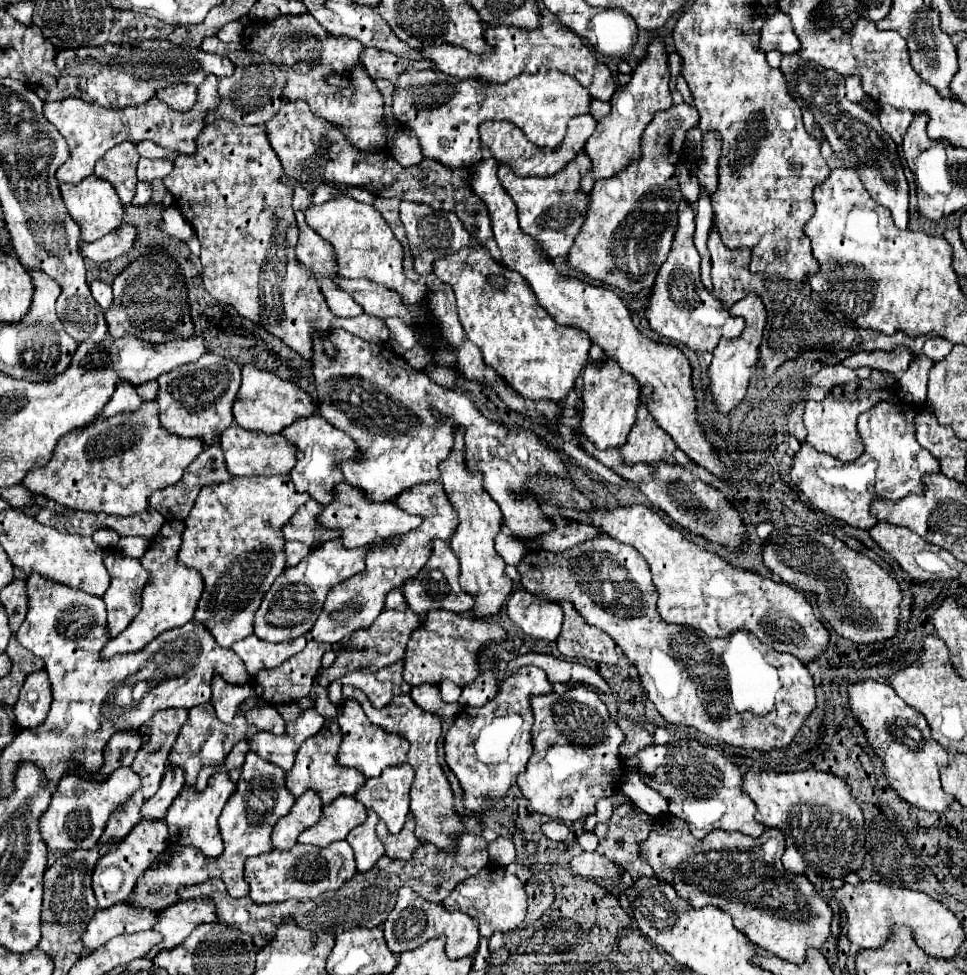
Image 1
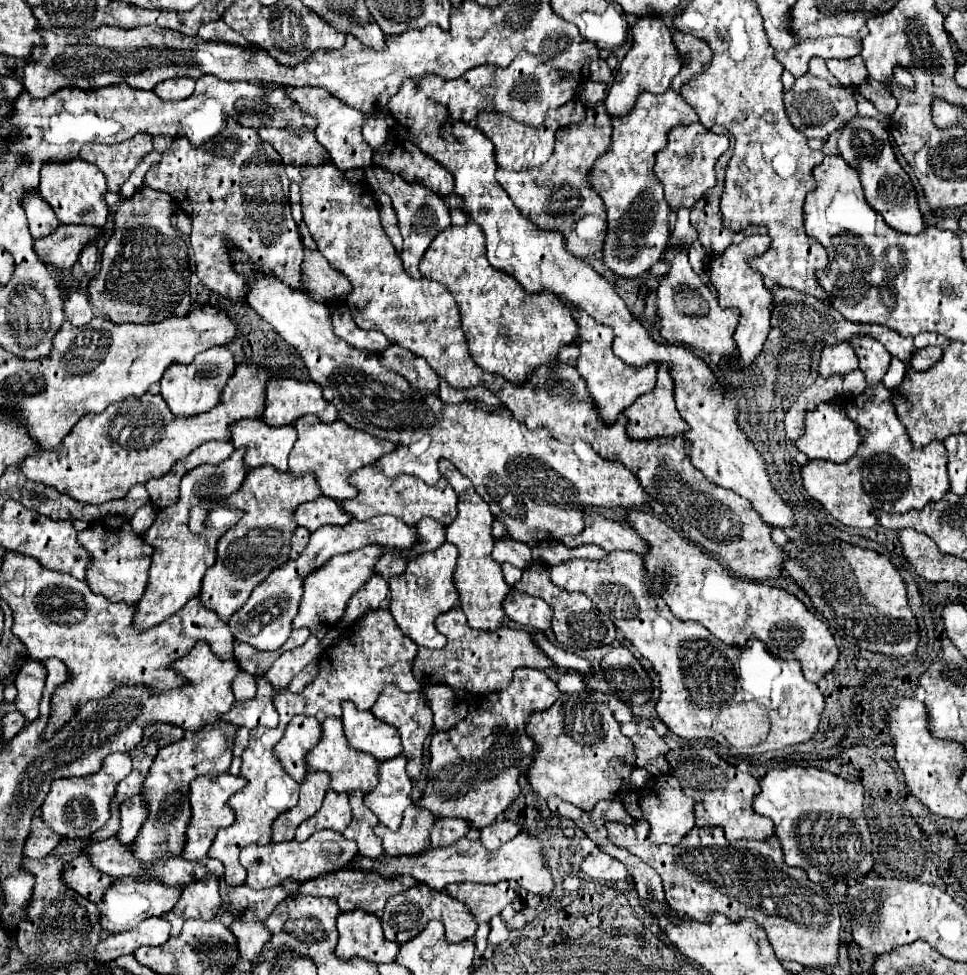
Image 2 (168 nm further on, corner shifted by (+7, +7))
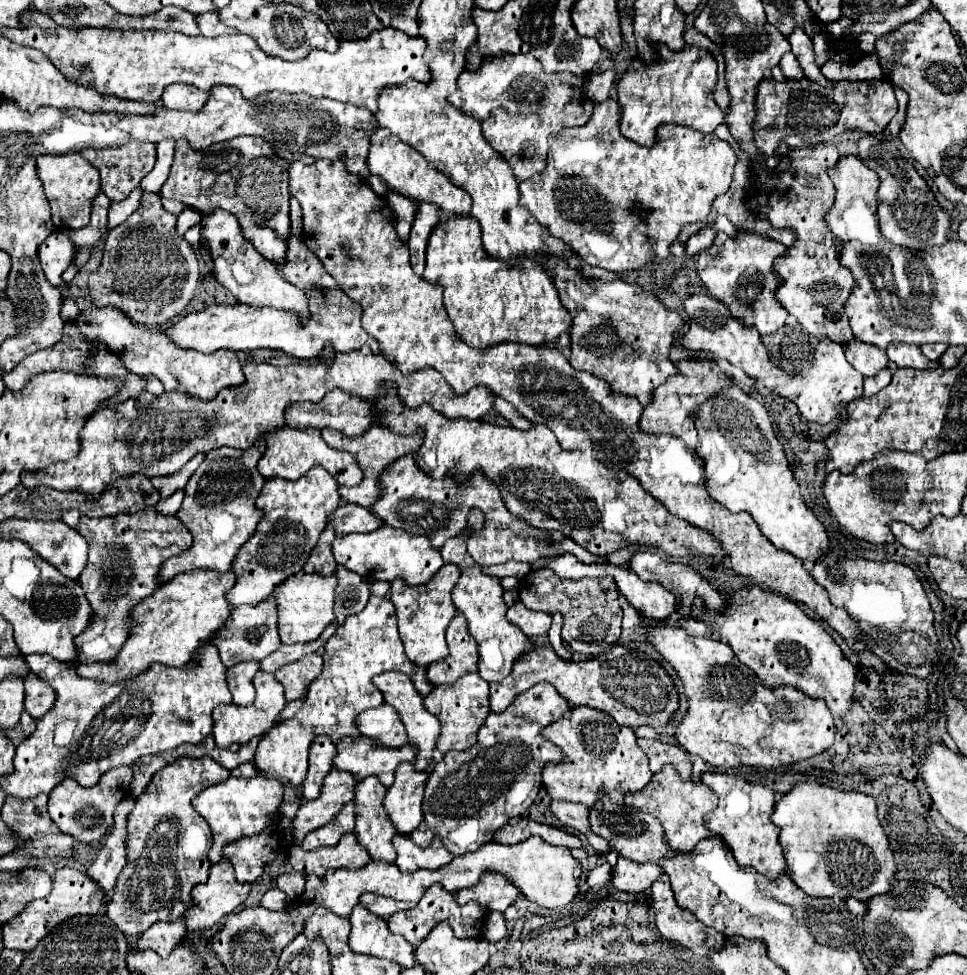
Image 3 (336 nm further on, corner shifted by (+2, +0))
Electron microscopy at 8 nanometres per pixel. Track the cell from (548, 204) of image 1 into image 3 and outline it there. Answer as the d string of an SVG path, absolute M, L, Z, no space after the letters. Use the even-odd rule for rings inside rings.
M608 98L608 100L598 102L594 106L594 114L592 114L592 118L588 120L586 126L582 126L582 128L566 128L566 130L562 130L560 134L554 136L554 140L550 144L550 152L548 152L548 166L544 168L544 172L540 172L536 178L520 182L520 206L524 206L544 228L548 228L548 232L554 238L560 238L566 246L570 246L570 250L576 256L580 256L580 260L584 264L596 266L596 268L604 268L604 270L610 270L610 272L618 272L618 274L620 272L630 272L630 270L638 270L638 268L646 266L646 264L660 262L660 260L668 258L670 244L678 238L678 232L686 224L690 224L690 222L706 222L714 198L720 196L720 194L726 194L728 188L730 188L736 160L738 160L738 156L732 150L732 146L728 142L720 140L716 134L702 134L702 132L696 132L696 130L686 128L686 126L678 126L678 124L664 124L664 126L660 126L654 146L650 146L650 148L640 146L640 144L636 144L636 142L632 142L632 140L628 140L626 136L620 134L620 106L618 106L618 102L614 98ZM636 206L640 210L644 210L646 214L644 216L636 214L634 212Z

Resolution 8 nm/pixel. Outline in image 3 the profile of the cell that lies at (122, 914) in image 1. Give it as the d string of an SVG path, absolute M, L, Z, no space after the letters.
M178 758L174 764L156 772L144 792L136 798L134 810L128 814L126 822L126 866L118 876L114 894L108 902L108 918L126 934L126 936L140 936L156 922L176 922L184 918L184 910L192 908L192 888L196 884L206 882L208 878L208 846L212 846L212 832L210 826L200 818L200 814L192 808L192 798L200 794L206 786L212 786L230 772L222 768L212 758Z

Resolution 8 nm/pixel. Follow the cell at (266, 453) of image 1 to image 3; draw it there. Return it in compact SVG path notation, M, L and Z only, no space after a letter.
M286 426L282 430L266 434L266 452L264 452L262 460L258 462L258 472L264 478L298 480L300 476L304 476L314 466L322 466L322 468L330 470L330 474L336 478L336 482L340 486L358 486L362 482L362 478L364 478L356 458L352 454L344 452L344 450L328 448L322 434L320 434L320 430L316 430L316 428L296 430L296 428Z

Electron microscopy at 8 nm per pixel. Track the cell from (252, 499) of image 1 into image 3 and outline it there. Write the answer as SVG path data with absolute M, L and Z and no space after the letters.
M312 468L296 482L268 478L256 500L256 506L264 512L264 518L260 520L256 534L234 558L232 572L236 574L236 584L228 592L228 602L232 606L260 604L280 582L284 582L284 578L294 576L304 568L330 520L330 514L340 506L338 482L324 468Z

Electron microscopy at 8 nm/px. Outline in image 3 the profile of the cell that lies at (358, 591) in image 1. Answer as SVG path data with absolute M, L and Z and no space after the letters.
M304 574L302 578L292 576L280 582L274 590L274 598L278 604L278 634L282 644L306 644L316 640L326 626L334 620L334 590L336 576L322 578L318 574Z

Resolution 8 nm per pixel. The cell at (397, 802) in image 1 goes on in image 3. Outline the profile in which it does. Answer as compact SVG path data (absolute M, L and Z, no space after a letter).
M402 762L396 768L396 780L388 788L384 808L400 834L410 834L424 818L422 796L428 774L418 772L414 764Z

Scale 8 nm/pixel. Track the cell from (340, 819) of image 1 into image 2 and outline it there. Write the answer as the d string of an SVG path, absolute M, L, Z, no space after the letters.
M327 791L325 799L323 799L323 807L319 809L317 815L313 815L301 823L301 827L295 831L295 839L305 841L307 837L311 837L313 833L317 833L321 829L343 831L347 827L347 823L351 823L349 795Z

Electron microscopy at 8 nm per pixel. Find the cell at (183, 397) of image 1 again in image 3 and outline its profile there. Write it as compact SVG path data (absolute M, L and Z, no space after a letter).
M86 308L76 320L76 326L84 340L92 344L104 344L108 352L116 354L134 374L154 374L156 378L160 378L166 392L178 390L200 396L202 400L210 400L222 388L238 386L240 382L244 382L242 366L236 352L218 350L214 354L200 354L196 350L182 350L182 346L176 346L176 342L172 342L172 338L168 338L164 330L140 330L140 326L130 322L130 318L118 308Z

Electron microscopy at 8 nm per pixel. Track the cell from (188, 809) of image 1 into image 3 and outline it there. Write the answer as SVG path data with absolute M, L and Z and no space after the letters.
M228 776L224 782L208 786L204 792L200 792L192 800L192 806L208 822L212 830L214 844L208 852L210 862L216 864L222 860L224 856L222 848L226 844L260 834L266 828L266 824L272 820L272 816L276 814L280 802L282 802L282 782L274 778L262 778L262 776L254 776L254 778Z

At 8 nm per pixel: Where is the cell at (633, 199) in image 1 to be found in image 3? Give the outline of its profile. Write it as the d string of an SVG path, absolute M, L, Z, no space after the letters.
M656 46L656 52L658 60L654 64L644 64L634 58L616 82L618 104L622 110L622 134L640 146L652 146L656 128L661 123L684 125L704 134L714 132L716 126L724 122L724 114L712 98L716 86L714 56L696 46L684 46L680 52L668 50L668 46Z

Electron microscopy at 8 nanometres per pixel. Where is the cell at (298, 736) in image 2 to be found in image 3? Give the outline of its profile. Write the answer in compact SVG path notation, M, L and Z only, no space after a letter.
M320 736L314 740L310 750L310 766L304 778L302 796L306 800L316 800L324 782L324 776L332 770L332 758L336 756L336 746L330 742L328 736Z

